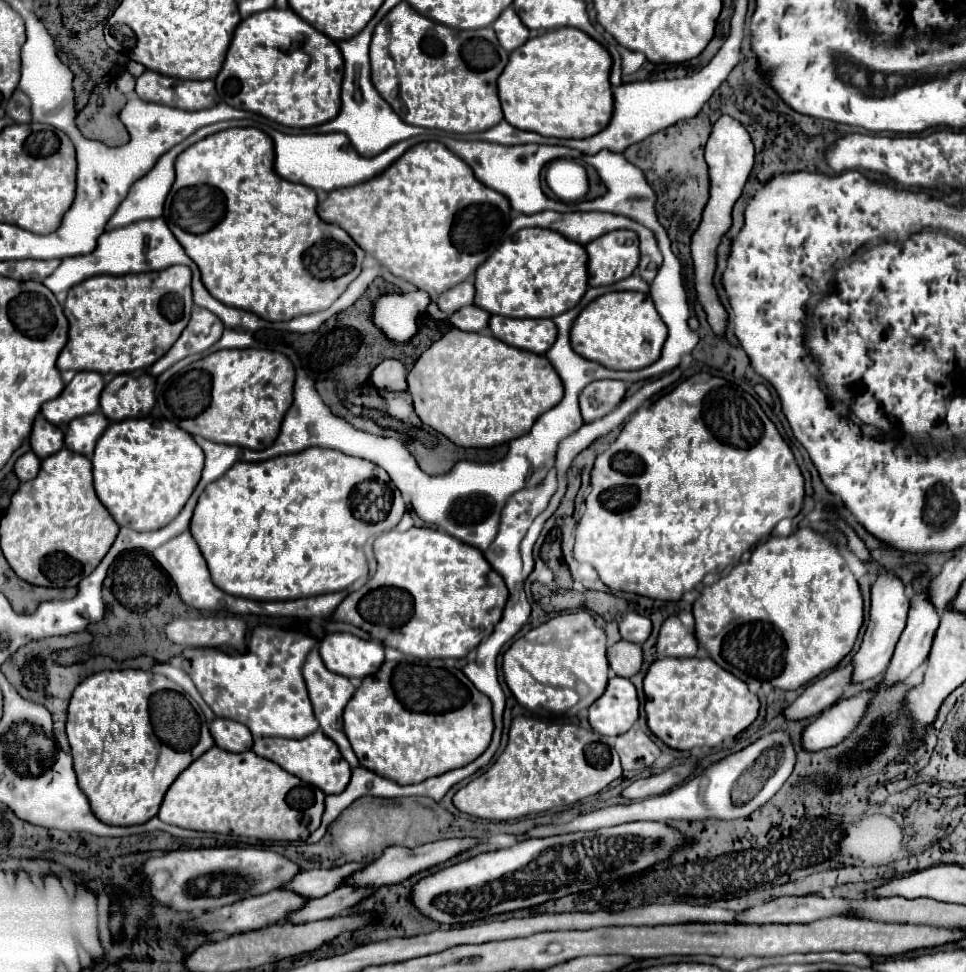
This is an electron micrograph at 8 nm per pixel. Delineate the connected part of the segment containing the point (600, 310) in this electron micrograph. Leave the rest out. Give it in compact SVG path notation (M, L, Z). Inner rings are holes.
M613 291L591 301L573 321L571 345L589 361L597 361L607 369L633 371L653 365L661 357L667 339L667 325L661 321L653 301L645 293Z

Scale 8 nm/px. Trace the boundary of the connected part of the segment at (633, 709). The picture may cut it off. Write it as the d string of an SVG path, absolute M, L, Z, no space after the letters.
M611 677L605 693L589 707L591 729L607 737L617 737L629 731L637 717L637 691L625 677Z

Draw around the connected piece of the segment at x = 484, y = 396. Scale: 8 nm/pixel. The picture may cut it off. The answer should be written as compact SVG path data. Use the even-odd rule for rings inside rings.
M451 329L419 357L407 373L407 391L413 397L413 407L419 419L455 445L495 447L525 435L539 415L555 407L563 397L563 383L545 355L515 349L487 333L463 333L459 329Z

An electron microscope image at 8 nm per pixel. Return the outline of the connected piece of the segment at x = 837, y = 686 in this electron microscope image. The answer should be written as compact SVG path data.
M847 663L841 669L833 669L813 685L805 689L797 701L793 701L783 713L789 719L805 719L815 717L817 713L831 707L837 699L843 697L843 693L851 687L851 675L853 675L853 663Z

